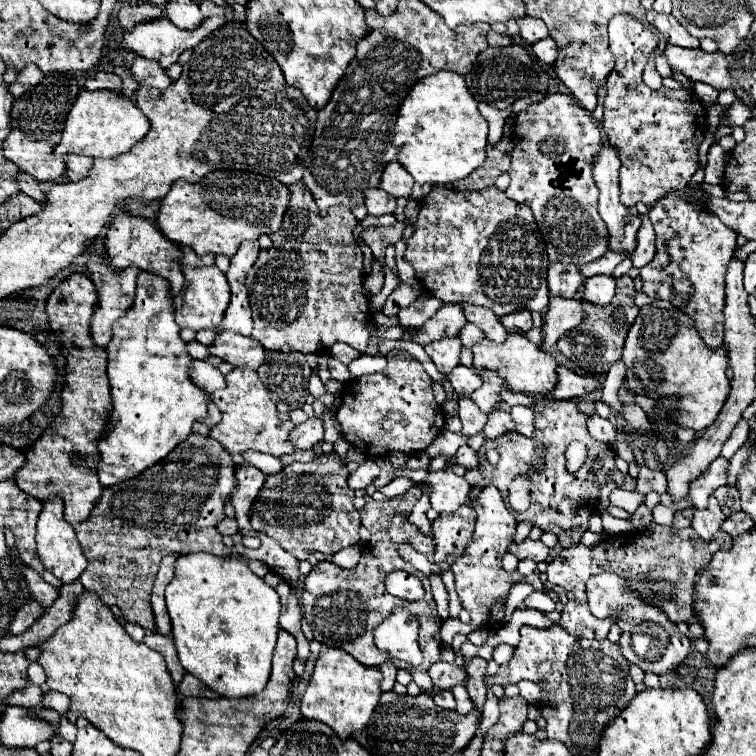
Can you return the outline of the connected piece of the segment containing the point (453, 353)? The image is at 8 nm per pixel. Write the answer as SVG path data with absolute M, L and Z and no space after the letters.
M453 336L449 340L437 340L425 346L425 352L429 354L429 358L435 362L437 370L443 376L447 376L455 366L459 366L459 350L461 350L459 336Z

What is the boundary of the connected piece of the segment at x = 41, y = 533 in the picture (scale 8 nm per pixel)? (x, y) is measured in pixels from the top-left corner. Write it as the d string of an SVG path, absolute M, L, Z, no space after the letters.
M51 496L43 502L43 510L37 522L37 552L43 562L43 566L55 574L63 584L73 582L81 576L81 572L87 568L87 558L75 538L73 526L63 520L63 500L57 496Z

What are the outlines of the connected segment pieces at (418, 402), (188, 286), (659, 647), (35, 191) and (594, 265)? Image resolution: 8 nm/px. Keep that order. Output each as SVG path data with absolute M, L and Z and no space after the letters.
M389 352L389 366L381 372L367 374L343 384L337 420L343 436L367 456L385 456L399 450L405 454L423 452L443 430L445 412L435 402L431 384L423 366L407 352Z
M181 266L183 276L185 276L185 286L181 292L183 304L181 304L181 316L175 316L175 322L181 328L193 328L203 330L203 328L215 328L221 324L221 316L225 314L225 308L229 304L229 284L225 280L225 274L217 266L205 266L205 268L193 268L193 266Z
M603 572L593 576L587 582L587 600L589 608L595 618L609 618L615 616L615 624L621 630L619 646L621 654L631 662L643 668L645 672L653 674L665 674L677 668L689 654L691 642L685 634L679 632L677 624L669 620L665 612L657 604L641 600L633 588L629 588L629 582L613 572Z
M19 172L17 174L17 184L19 184L19 190L21 192L25 192L27 196L33 196L37 202L41 202L43 204L43 200L45 200L45 194L41 192L41 188L39 188L39 184L29 176L29 174L25 174L25 172Z
M609 251L608 254L609 256L603 256L599 260L581 266L580 270L582 275L585 278L590 278L599 274L610 276L619 263L621 263L625 258L630 257L629 254L617 254L612 251Z

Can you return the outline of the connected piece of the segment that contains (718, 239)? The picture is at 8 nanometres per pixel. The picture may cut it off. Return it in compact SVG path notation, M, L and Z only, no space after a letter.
M673 196L661 198L655 208L649 210L649 220L657 236L657 254L641 268L643 292L653 300L667 300L677 310L685 312L695 322L707 348L721 348L725 336L725 272L737 248L737 232L725 228L725 224L705 212L705 208L693 206L687 200L675 202Z

